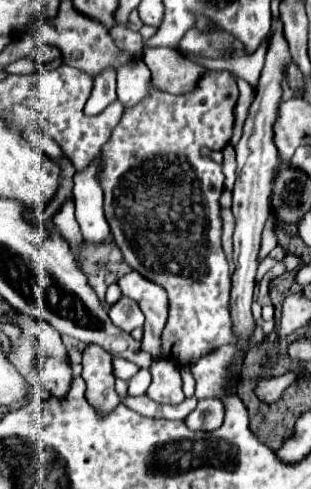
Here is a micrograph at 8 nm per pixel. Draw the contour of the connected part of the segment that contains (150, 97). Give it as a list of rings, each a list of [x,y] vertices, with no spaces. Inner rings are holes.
[[[206,70],[194,90],[180,96],[162,92],[150,82],[146,98],[124,110],[118,126],[112,130],[110,140],[100,152],[102,170],[98,172],[98,182],[104,192],[104,214],[110,224],[110,232],[116,246],[122,250],[124,260],[168,292],[170,314],[162,334],[162,354],[178,366],[192,364],[198,356],[208,354],[218,346],[234,344],[228,310],[230,270],[220,244],[220,196],[224,192],[224,174],[222,166],[208,156],[202,156],[200,150],[222,150],[230,142],[236,100],[238,86],[234,76],[226,70]],[[170,264],[178,264],[178,270],[168,270]]]

